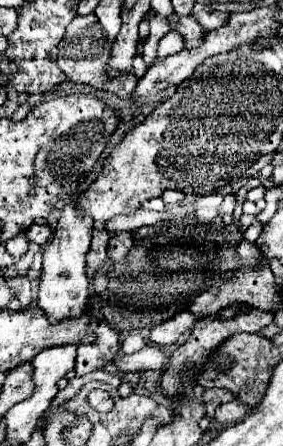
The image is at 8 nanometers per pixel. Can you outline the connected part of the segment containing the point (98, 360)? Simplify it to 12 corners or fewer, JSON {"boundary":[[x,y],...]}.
{"boundary":[[91,319],[97,343],[77,347],[77,377],[113,361],[119,335]]}

